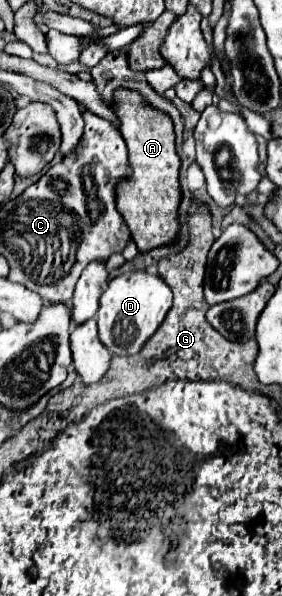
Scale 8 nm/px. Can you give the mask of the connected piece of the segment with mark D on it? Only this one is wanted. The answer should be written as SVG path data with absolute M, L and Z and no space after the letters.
M135 270L113 278L107 290L101 294L97 310L97 326L101 342L117 356L131 356L141 350L147 338L157 330L169 312L173 302L173 292L159 274L147 270Z

